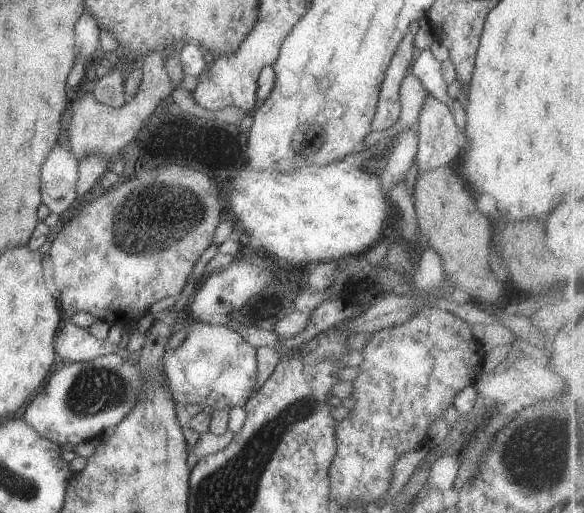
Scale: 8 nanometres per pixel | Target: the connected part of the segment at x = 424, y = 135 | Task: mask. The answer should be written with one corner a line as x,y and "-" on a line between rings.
432,95
427,98
418,119
418,152
415,156
417,176
453,164
462,148
458,144
459,129
451,110

